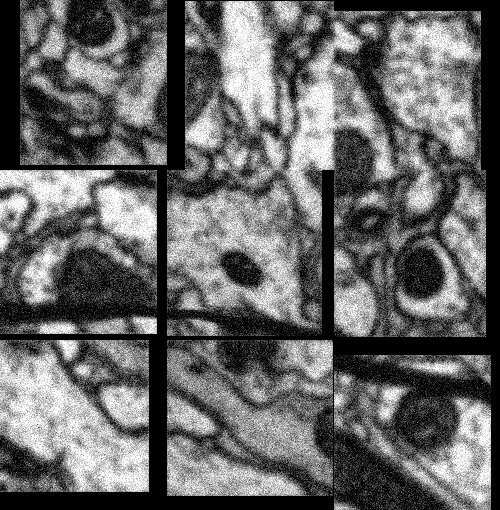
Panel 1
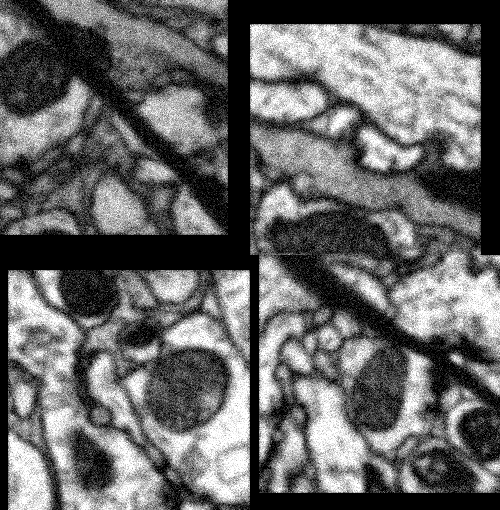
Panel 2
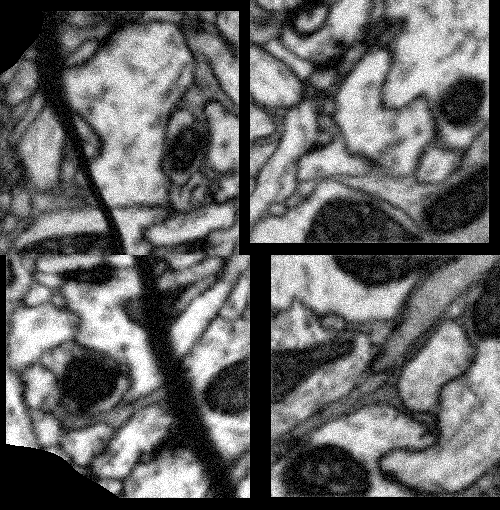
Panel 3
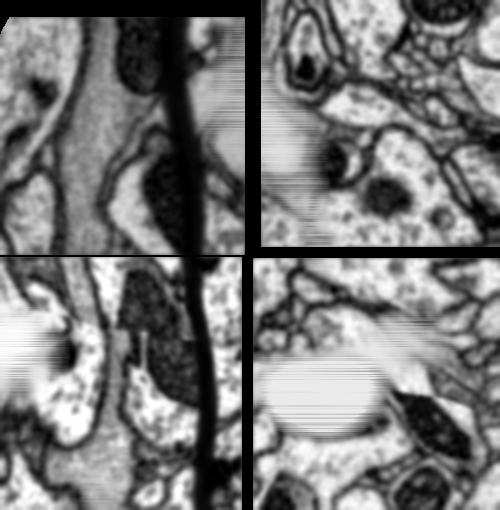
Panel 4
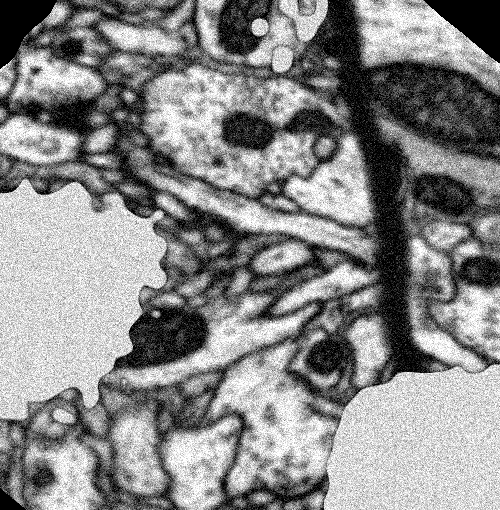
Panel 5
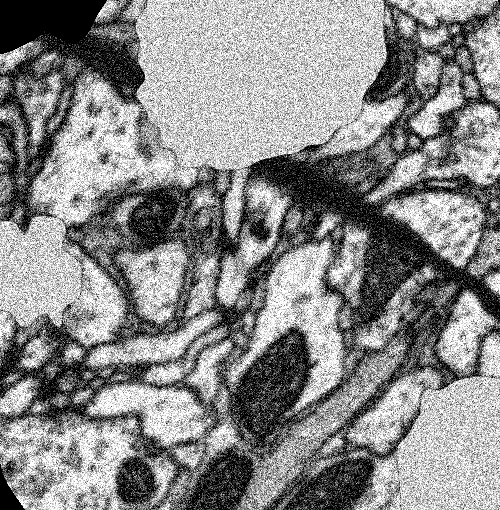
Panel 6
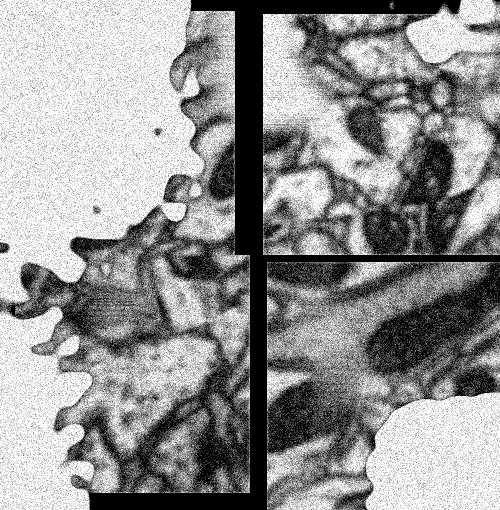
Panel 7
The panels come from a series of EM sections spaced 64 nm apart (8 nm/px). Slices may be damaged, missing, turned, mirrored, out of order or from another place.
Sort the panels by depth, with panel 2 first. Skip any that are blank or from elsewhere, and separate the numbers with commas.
2, 1, 4, 7, 6, 3, 5

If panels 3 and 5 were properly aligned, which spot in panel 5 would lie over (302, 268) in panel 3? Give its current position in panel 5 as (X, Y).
(334, 192)

